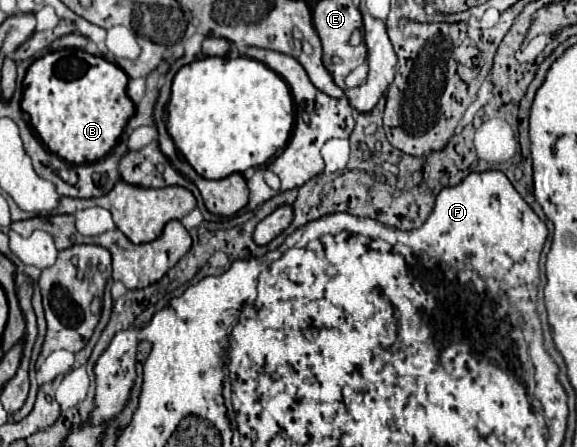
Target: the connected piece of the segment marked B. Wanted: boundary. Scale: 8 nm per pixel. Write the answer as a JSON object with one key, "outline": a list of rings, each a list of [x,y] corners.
{"outline":[[[61,49],[61,51],[51,51],[37,59],[25,75],[25,89],[23,89],[23,99],[21,99],[21,109],[29,113],[29,121],[33,129],[37,131],[39,139],[43,145],[59,155],[61,159],[69,163],[93,163],[101,157],[105,157],[117,143],[119,135],[123,133],[125,123],[129,117],[135,113],[133,101],[127,97],[127,75],[121,67],[115,63],[109,63],[103,57],[89,55],[83,49]]]}

